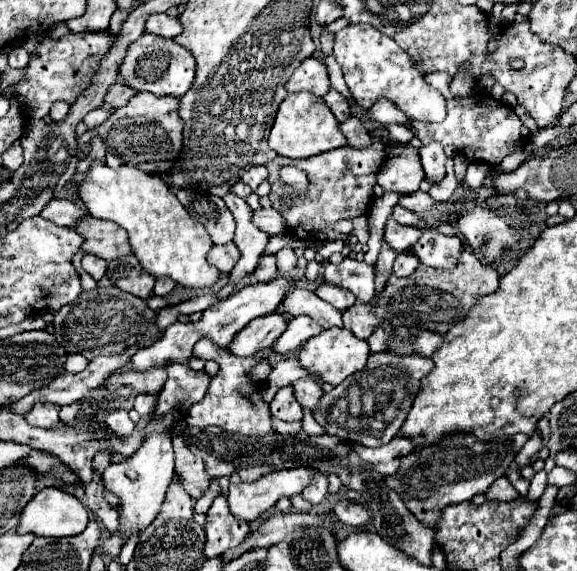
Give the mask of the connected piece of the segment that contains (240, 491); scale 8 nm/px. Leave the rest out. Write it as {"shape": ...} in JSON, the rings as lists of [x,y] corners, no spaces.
{"shape":[[[296,467],[296,469],[282,469],[282,471],[272,471],[266,473],[254,481],[242,481],[238,475],[230,477],[230,493],[228,493],[228,503],[230,503],[230,511],[236,515],[236,519],[240,521],[256,521],[264,511],[272,509],[274,503],[286,495],[292,497],[296,493],[302,493],[302,489],[312,481],[314,477],[314,469],[306,469],[306,467]]]}

